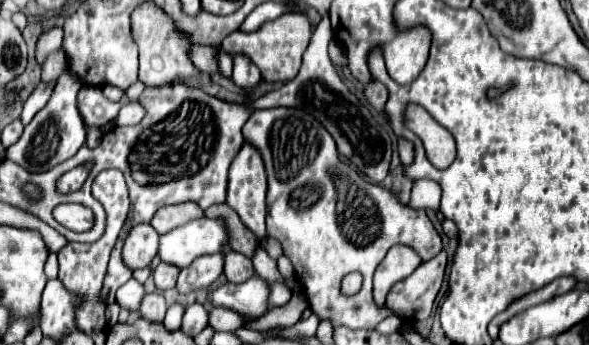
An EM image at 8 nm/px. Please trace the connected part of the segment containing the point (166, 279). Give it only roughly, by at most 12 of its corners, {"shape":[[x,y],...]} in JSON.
{"shape":[[159,263],[153,271],[155,285],[161,291],[173,289],[179,267]]}

